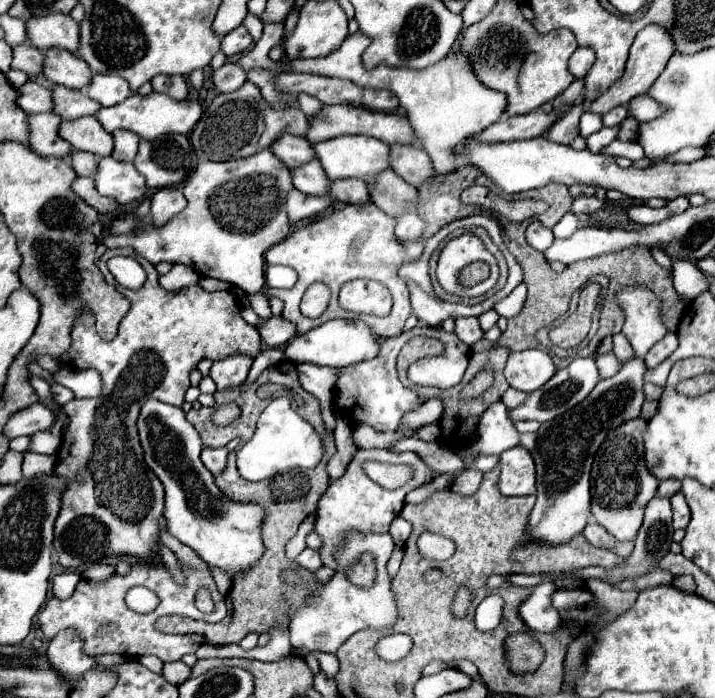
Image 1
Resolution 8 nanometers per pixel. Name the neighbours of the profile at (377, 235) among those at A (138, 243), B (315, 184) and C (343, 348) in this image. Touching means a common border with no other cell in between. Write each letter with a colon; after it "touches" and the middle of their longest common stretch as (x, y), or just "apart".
A: touches (273, 245)
B: apart
C: touches (359, 320)

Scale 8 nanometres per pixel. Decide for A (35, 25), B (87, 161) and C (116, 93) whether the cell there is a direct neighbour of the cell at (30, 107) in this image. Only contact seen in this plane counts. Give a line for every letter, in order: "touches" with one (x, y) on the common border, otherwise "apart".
A: apart
B: apart
C: apart

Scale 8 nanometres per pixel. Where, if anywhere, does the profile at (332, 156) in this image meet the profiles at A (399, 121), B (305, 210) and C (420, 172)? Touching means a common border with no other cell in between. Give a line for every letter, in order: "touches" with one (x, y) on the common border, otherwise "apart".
A: touches (355, 134)
B: apart
C: touches (390, 156)

